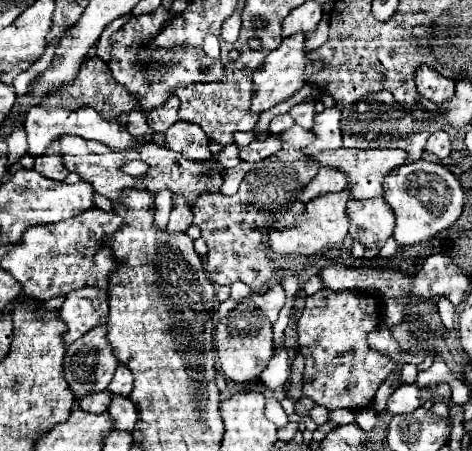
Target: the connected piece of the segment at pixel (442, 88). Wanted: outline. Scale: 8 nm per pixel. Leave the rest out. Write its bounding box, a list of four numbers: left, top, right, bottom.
[414,64,456,104]

